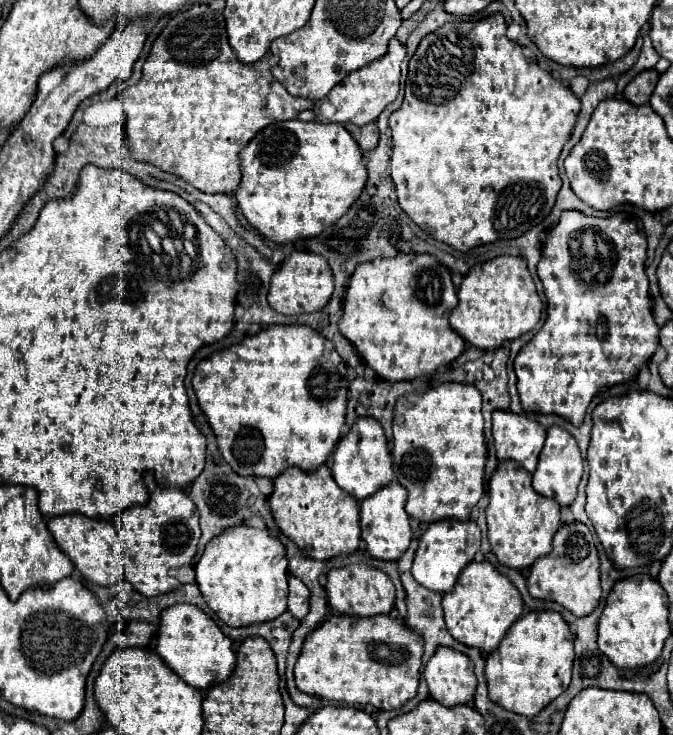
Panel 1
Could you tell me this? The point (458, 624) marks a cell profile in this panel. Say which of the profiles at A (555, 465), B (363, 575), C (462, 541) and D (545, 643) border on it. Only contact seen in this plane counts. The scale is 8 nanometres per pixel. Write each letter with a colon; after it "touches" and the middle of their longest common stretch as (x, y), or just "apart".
A: apart
B: apart
C: touches (457, 577)
D: touches (506, 633)

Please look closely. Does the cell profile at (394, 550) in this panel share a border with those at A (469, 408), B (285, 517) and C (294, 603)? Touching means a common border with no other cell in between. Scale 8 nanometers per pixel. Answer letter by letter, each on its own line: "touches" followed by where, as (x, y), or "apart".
A: touches (406, 498)
B: touches (359, 522)
C: apart

